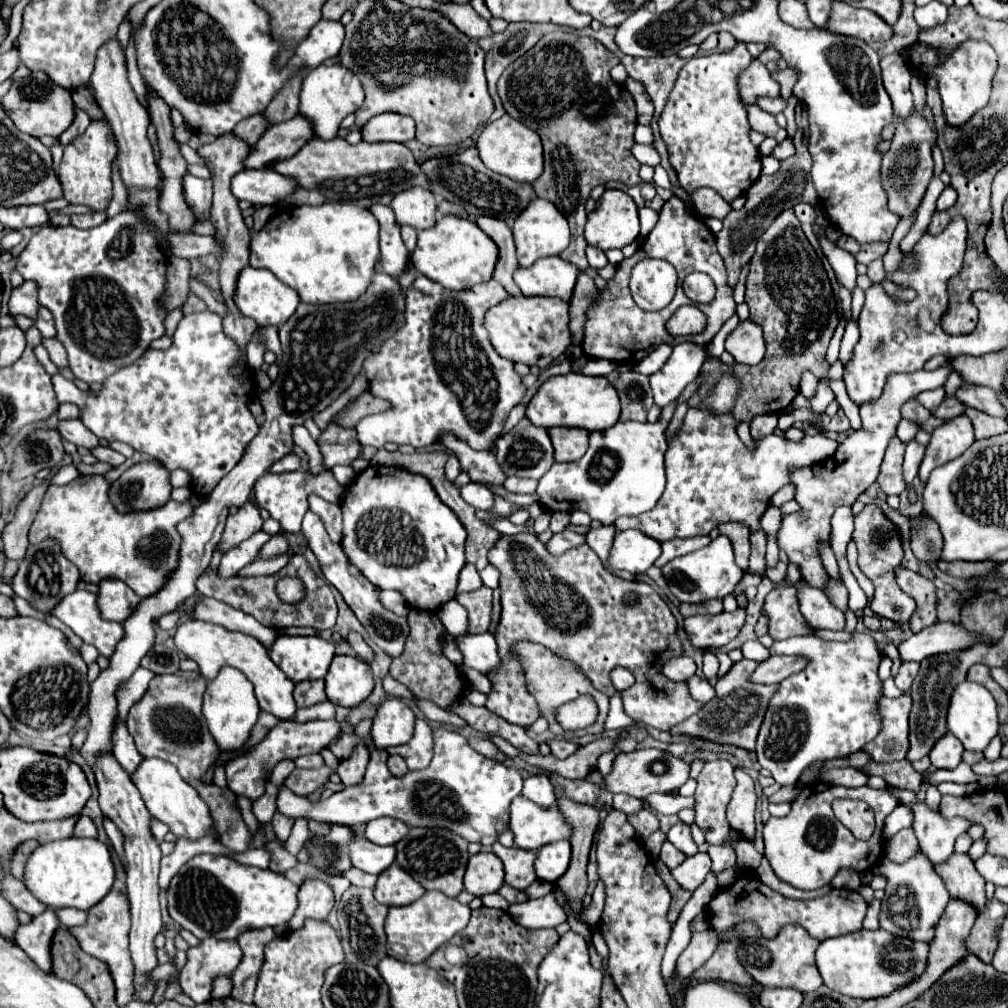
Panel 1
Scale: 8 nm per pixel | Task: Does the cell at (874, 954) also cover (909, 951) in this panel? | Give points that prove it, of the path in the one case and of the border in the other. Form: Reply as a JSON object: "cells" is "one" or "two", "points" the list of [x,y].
{"cells":"one","points":[[891,956]]}

